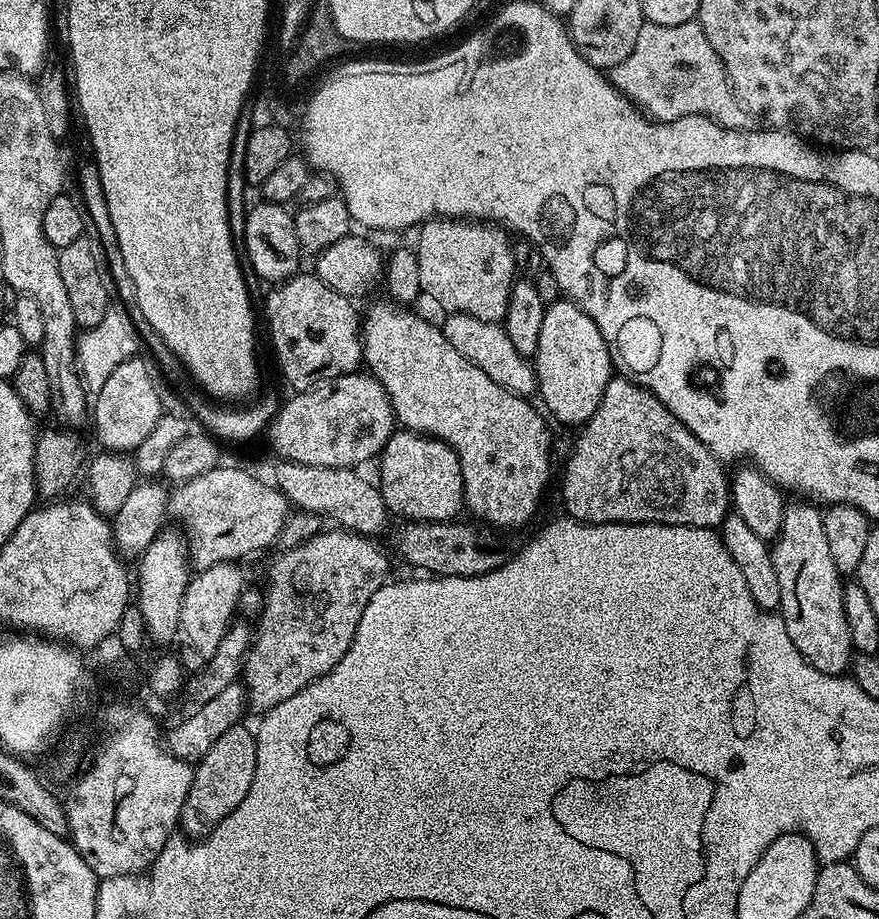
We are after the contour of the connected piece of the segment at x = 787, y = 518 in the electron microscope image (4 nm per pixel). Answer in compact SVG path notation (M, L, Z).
M789 503L785 507L782 530L770 548L774 574L778 574L778 614L784 619L790 642L798 646L800 655L806 658L806 662L810 662L810 666L814 666L814 670L822 670L822 674L831 676L843 676L849 671L854 655L850 642L850 626L846 626L844 584L840 571L834 566L834 558L830 558L826 533L822 531L823 511L815 503L800 503L804 504Z

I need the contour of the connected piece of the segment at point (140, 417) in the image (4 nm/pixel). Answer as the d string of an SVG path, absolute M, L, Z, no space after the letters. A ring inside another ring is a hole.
M140 359L122 362L122 366L118 366L118 370L110 374L110 378L106 378L102 390L95 393L94 403L90 408L90 420L91 423L96 423L96 440L101 449L121 454L135 453L136 448L142 446L142 441L150 435L150 430L158 426L161 389L156 388L157 377L149 361Z

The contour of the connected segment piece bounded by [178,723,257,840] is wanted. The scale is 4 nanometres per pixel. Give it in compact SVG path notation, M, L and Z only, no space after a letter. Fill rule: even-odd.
M243 723L235 724L218 736L217 742L195 763L190 790L180 811L179 829L189 839L203 839L214 826L238 808L254 778L257 768L255 733Z

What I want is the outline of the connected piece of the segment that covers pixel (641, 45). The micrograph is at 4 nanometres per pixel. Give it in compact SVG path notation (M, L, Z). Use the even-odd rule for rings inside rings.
M699 19L682 26L658 26L645 22L638 30L638 42L626 62L610 69L612 85L651 119L677 120L683 116L705 116L723 128L749 127L750 114L740 105L728 81L722 58L714 54Z

